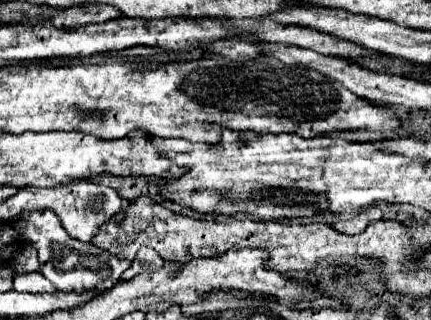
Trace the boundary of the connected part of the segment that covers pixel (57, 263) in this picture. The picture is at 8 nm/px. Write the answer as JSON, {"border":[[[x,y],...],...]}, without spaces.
{"border":[[[31,211],[17,217],[19,237],[23,241],[33,241],[33,247],[39,251],[41,273],[49,279],[59,291],[85,291],[85,289],[111,289],[119,283],[121,273],[131,265],[131,261],[111,257],[111,253],[99,249],[93,243],[83,243],[73,239],[63,229],[59,217],[53,211]]]}

